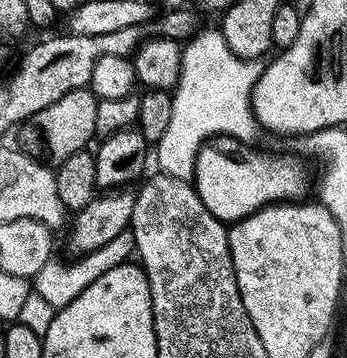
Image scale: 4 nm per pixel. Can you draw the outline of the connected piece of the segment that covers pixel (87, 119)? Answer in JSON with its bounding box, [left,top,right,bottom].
[18,87,99,163]

